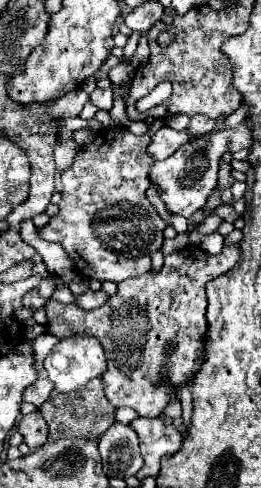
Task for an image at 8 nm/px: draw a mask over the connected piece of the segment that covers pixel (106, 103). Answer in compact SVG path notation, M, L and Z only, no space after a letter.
M95 88L95 90L89 94L89 100L91 100L99 110L111 110L111 106L113 106L113 90L111 90L111 88L107 88L107 90Z

